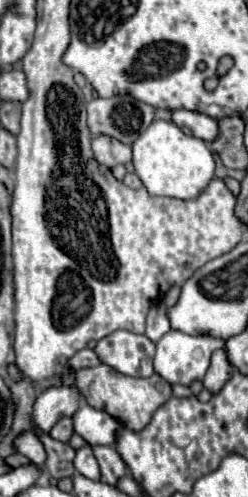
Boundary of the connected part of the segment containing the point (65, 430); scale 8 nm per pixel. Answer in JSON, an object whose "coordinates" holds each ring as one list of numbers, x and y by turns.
{"coordinates":[[61,418,61,420,51,428,49,434,51,434,53,440,59,440,59,442,69,444,73,432,75,432,75,430,73,430,73,420,71,420,71,418]]}

